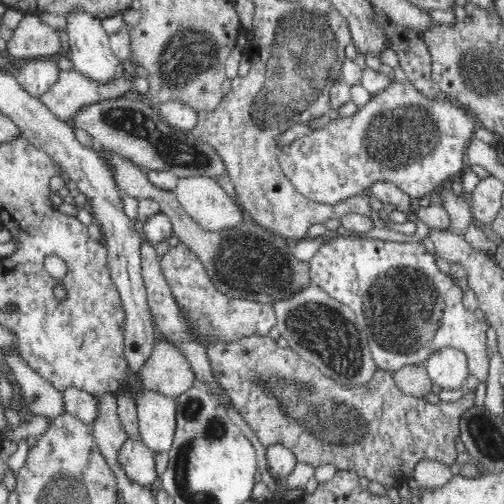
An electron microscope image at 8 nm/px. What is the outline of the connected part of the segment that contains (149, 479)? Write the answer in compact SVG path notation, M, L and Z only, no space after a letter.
M128 438L119 448L117 460L128 480L142 486L156 487L160 483L160 476L157 476L154 454L155 452L142 440Z

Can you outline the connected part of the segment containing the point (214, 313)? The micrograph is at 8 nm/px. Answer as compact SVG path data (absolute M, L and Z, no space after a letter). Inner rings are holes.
M180 242L175 248L169 248L168 252L161 257L161 270L176 303L188 311L186 318L190 317L190 331L194 336L196 331L202 337L218 335L224 339L235 339L250 333L260 333L260 336L264 336L277 323L276 315L270 304L232 299L218 293L216 287L209 280L209 276L206 275L204 265L197 260L196 254ZM192 325L194 328L191 328Z

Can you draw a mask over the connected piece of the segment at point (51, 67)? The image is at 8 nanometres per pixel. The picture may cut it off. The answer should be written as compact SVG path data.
M32 59L19 62L15 79L33 98L40 99L56 81L61 70L57 64L49 59Z

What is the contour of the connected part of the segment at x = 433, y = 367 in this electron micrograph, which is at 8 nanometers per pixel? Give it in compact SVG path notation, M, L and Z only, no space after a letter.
M444 347L433 352L424 363L432 382L445 390L465 388L469 376L466 353L454 347Z

